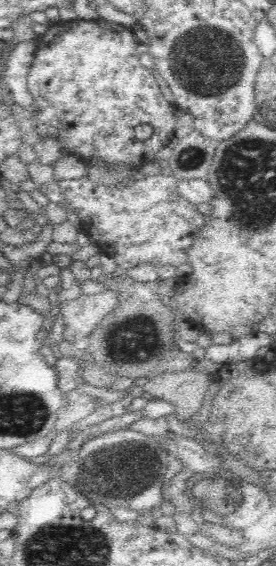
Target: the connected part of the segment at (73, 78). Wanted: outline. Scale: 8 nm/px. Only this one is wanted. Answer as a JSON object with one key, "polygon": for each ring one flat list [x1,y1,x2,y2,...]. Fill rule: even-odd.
{"polygon":[[102,18,68,22,57,20,36,38,36,45,36,56,26,78,26,86,34,96,32,117,38,119,37,126,30,128,37,131,40,139,51,136,60,139,65,154,78,155,90,165,104,161,138,169,153,162,154,156,168,146,175,136,177,108,164,98,150,69,140,63,143,49,141,34,126,25],[140,124,153,127,153,133,147,140,134,137,134,128]]}

